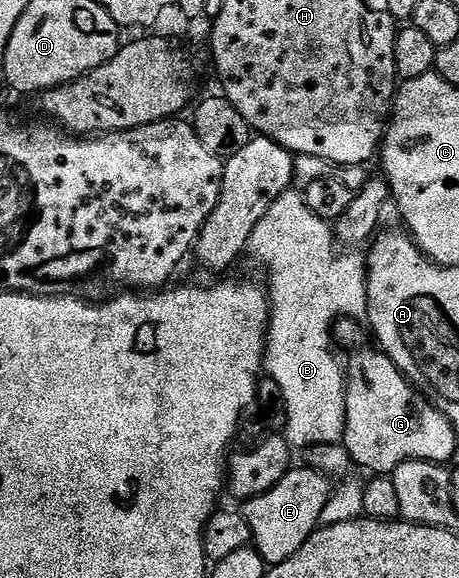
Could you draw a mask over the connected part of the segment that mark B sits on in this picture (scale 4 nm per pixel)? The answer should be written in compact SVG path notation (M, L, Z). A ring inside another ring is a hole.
M297 190L285 191L271 204L250 238L249 254L255 255L270 274L270 327L266 331L264 371L274 379L283 394L286 412L284 436L291 448L330 447L341 444L346 433L346 372L334 356L332 332L340 317L361 320L366 313L366 260L361 250L350 249L338 255L340 244L333 226L308 209Z

